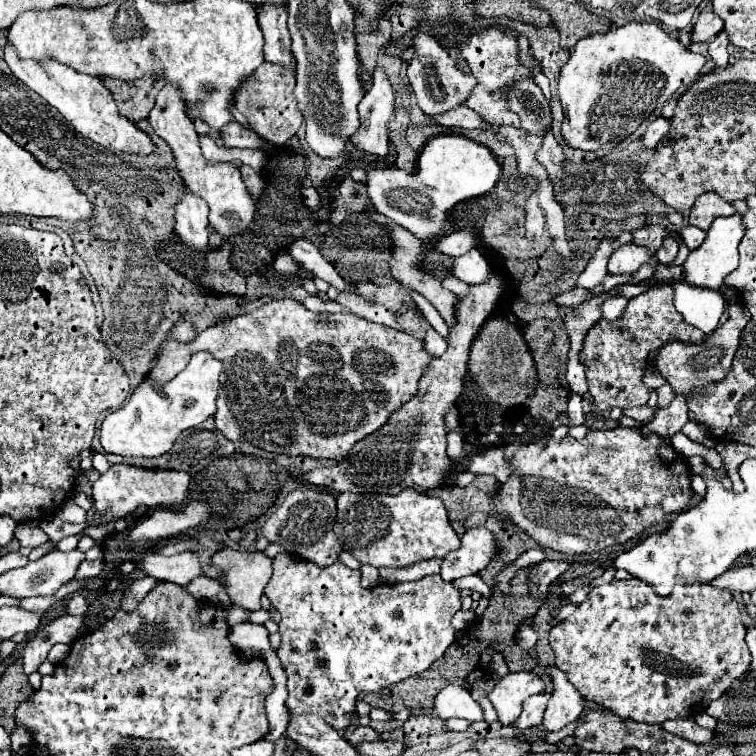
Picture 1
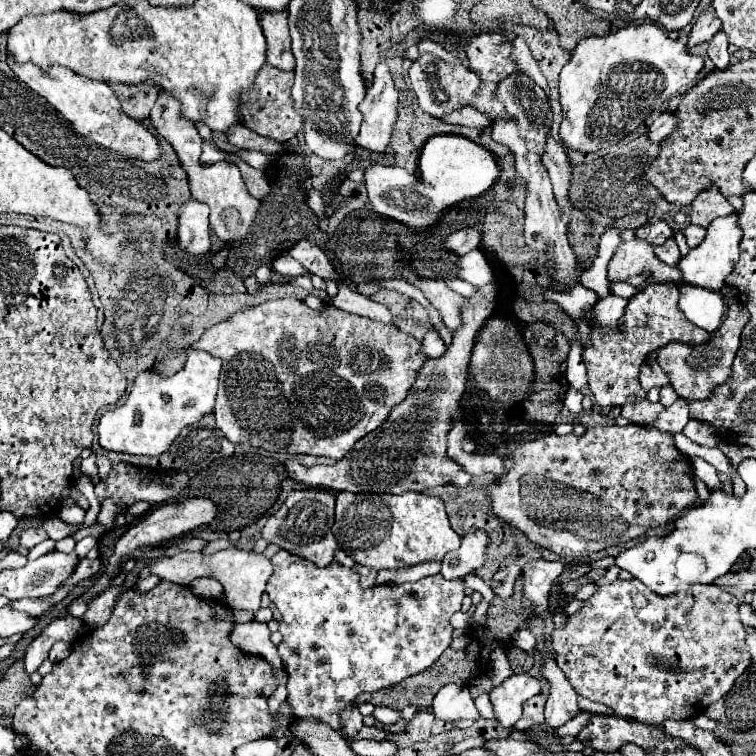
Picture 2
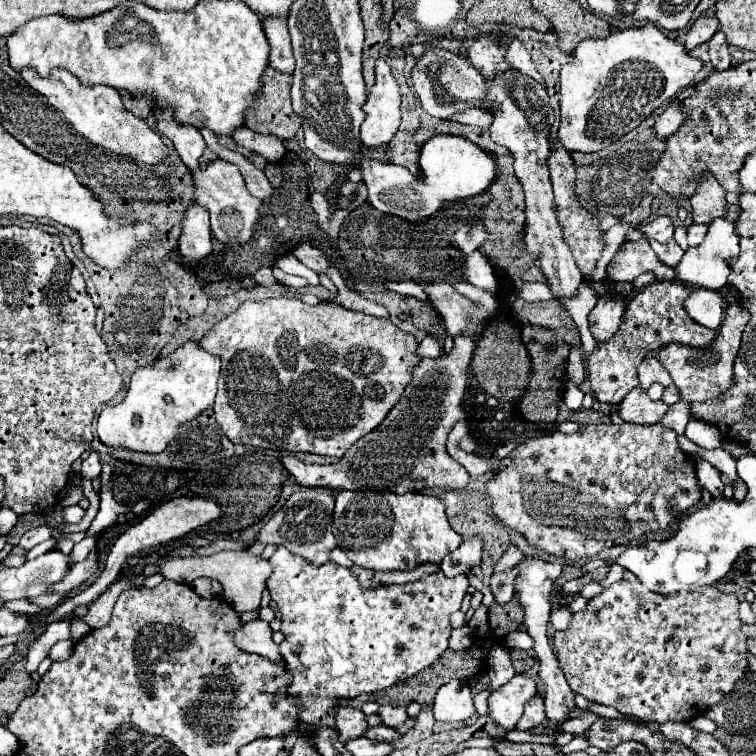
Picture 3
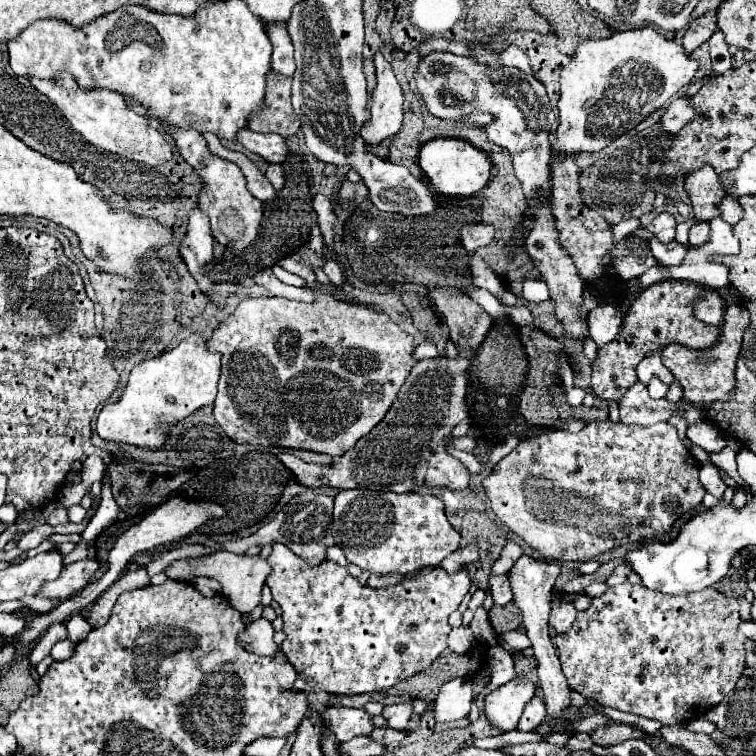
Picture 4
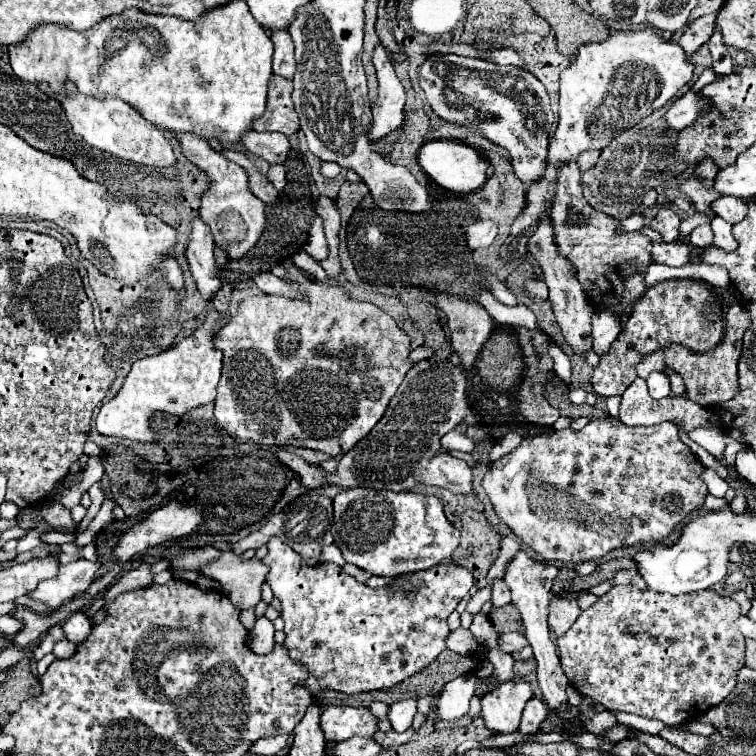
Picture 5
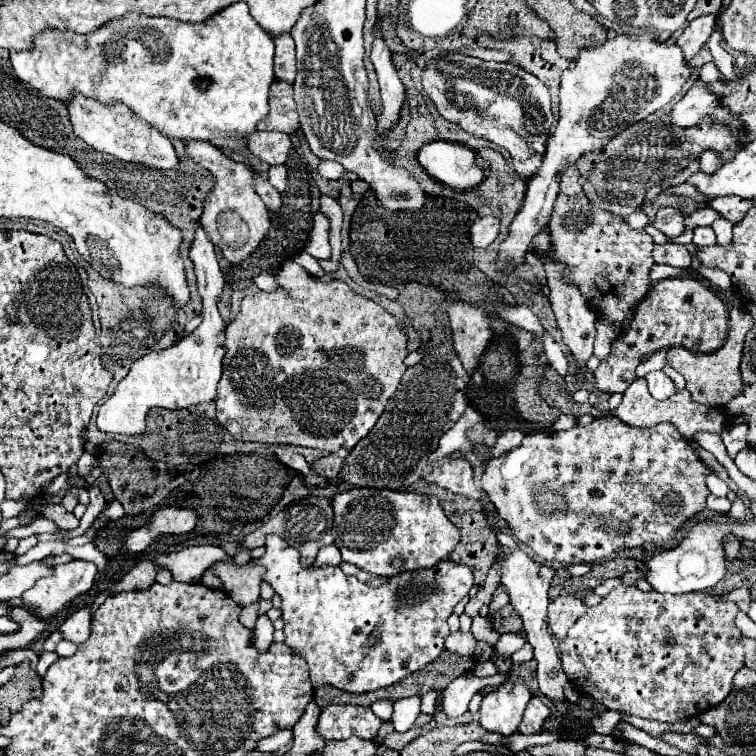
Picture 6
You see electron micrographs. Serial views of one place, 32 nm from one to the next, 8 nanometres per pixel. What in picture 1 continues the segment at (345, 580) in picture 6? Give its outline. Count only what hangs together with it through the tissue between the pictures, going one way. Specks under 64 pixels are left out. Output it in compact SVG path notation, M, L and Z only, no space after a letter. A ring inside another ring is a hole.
M280 552L272 562L274 574L266 584L264 594L282 616L282 644L278 656L288 674L286 706L290 714L316 714L334 726L334 730L344 730L348 726L346 714L354 710L358 694L378 692L404 678L418 676L454 642L450 618L460 610L462 596L452 582L444 582L438 574L416 582L378 584L366 590L360 586L360 570L350 570L342 562L318 568L316 564L288 552Z

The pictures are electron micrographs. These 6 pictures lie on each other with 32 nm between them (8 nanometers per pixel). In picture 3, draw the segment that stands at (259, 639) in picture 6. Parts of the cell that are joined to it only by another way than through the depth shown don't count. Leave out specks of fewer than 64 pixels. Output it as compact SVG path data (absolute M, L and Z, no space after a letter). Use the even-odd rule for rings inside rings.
M252 620L246 622L234 636L234 642L244 652L254 652L260 656L270 658L272 662L280 660L278 646L272 640L272 628L264 620Z

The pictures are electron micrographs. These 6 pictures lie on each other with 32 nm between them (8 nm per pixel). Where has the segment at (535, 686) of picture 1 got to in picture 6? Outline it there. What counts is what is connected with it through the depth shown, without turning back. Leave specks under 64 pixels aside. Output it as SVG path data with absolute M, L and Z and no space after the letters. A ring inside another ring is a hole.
M506 682L494 692L486 694L478 710L478 724L488 732L510 736L518 730L526 704L530 702L530 688L522 682Z

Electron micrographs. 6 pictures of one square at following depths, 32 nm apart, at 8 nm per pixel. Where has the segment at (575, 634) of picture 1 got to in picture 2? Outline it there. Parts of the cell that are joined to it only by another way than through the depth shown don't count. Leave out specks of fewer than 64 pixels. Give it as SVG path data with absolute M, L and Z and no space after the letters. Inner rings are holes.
M616 580L608 586L600 586L600 590L584 602L584 608L570 616L570 620L564 628L558 628L558 630L552 632L552 648L554 648L554 654L556 654L558 666L562 668L568 682L572 684L572 688L580 696L584 696L592 702L600 702L604 706L610 706L612 710L616 710L618 716L634 718L634 720L646 722L646 724L662 724L666 720L688 720L690 716L696 718L710 704L718 702L726 692L732 690L736 678L750 666L750 652L748 652L744 638L746 638L746 632L744 632L744 626L742 626L740 616L738 616L738 598L730 592L720 590L718 586L692 588L690 592L686 592L682 596L658 596L656 592L646 588L640 580L630 580L630 582L628 580Z

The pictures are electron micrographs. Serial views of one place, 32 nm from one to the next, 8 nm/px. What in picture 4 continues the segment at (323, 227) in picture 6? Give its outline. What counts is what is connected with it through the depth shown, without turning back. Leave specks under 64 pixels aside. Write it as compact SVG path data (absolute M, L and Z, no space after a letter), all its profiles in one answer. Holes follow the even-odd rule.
M316 222L316 224L312 226L312 230L310 230L310 242L308 242L308 248L310 248L312 252L316 252L320 258L326 256L324 236L322 236L322 232L320 232L320 224L318 224L318 222Z

